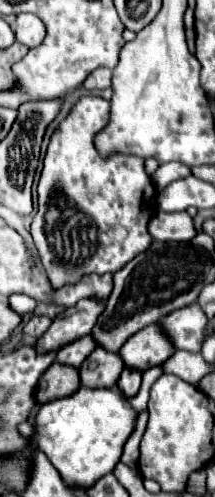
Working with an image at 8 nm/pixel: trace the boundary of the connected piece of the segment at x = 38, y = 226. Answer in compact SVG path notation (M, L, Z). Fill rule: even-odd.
M83 96L65 122L57 128L53 134L47 156L45 156L45 166L41 172L41 180L37 187L38 211L31 222L31 236L35 240L35 246L39 250L39 260L41 266L47 272L51 288L61 288L63 284L75 284L79 278L85 274L105 274L105 272L117 272L123 268L129 260L133 260L139 252L145 252L145 248L153 242L147 224L151 216L155 214L155 200L157 192L153 186L151 176L145 172L145 160L139 160L137 156L127 156L127 154L111 154L111 156L101 156L99 150L95 148L95 134L101 132L107 126L107 116L109 116L109 102L97 96ZM63 198L71 210L75 210L75 228L67 226L65 222L65 238L63 242L67 248L57 252L57 248L49 242L47 238L47 212L53 204Z

